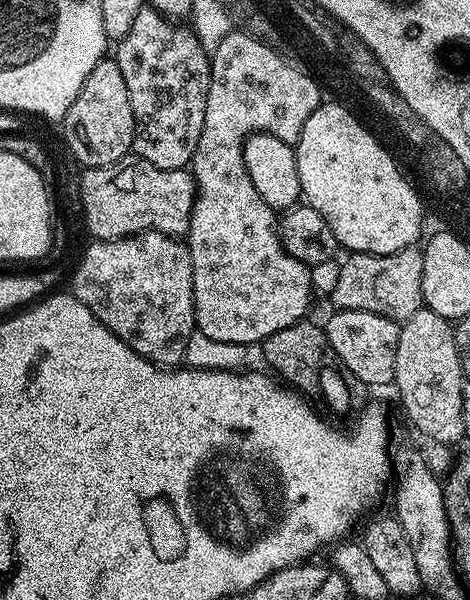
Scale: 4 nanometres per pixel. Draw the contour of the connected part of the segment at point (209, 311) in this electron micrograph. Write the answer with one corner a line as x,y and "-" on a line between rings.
238,29
230,30
229,34
224,35
219,41
219,45
211,52
211,62
209,65
209,88
207,89
207,113
203,117
203,133
199,133
199,145
195,145
193,162
191,164
191,174
197,186
197,196
193,199
191,209
191,221
187,232
187,246
191,265
193,266
193,308
195,309
196,330
202,331
207,337
214,341
231,341
232,343
244,343
246,345
260,345
264,339
271,337
271,333
279,333
279,329
287,329
287,325
295,325
306,318
309,311
309,302
315,299
315,292
311,285
310,264
299,261
291,257
285,251
285,246
281,243
279,234
279,219
273,208
259,197
259,189
251,185
251,177
247,173
245,164
245,141
250,135
263,134
279,137
279,141
287,141
296,145
299,137
303,133
303,125
307,125
307,117
315,113
315,109
321,106
317,101
317,91
305,76
298,75
289,67
284,67
280,59
271,52
266,51
254,39
244,39
243,33

